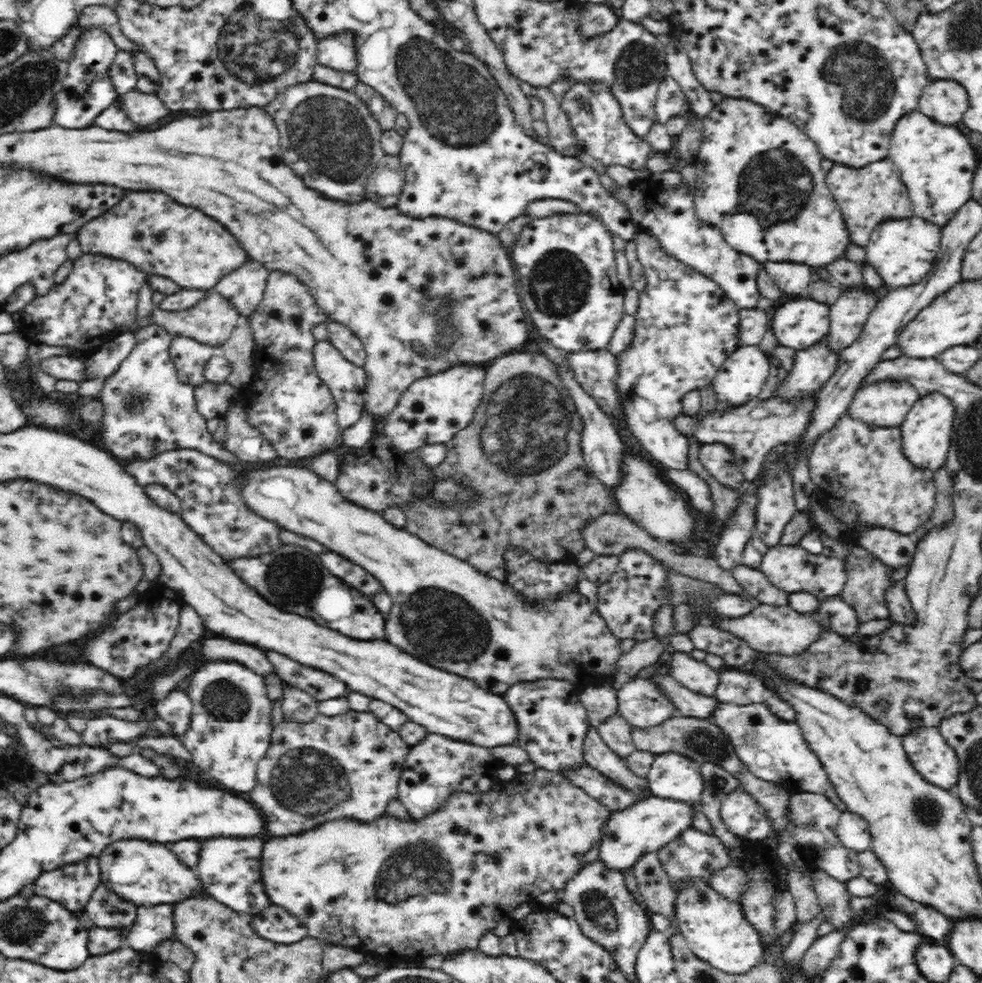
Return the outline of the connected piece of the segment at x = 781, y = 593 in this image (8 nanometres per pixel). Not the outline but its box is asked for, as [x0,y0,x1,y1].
[731,564,788,605]

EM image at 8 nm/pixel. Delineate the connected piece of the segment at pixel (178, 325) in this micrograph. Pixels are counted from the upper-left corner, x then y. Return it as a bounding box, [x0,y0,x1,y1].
[152,291,240,347]

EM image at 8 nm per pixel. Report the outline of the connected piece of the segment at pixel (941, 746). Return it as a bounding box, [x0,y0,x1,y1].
[903,727,960,791]

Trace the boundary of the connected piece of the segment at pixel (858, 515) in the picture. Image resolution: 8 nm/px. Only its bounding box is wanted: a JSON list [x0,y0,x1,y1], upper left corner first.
[807,410,936,546]

